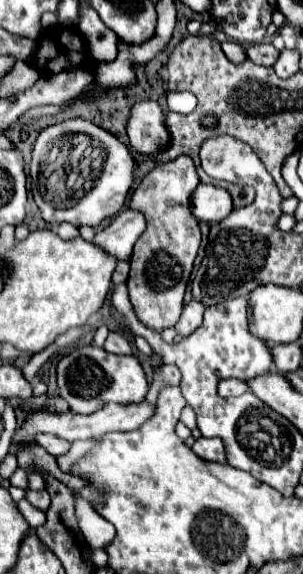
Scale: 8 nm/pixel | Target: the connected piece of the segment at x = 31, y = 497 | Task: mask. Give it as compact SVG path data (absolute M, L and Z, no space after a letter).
M27 489L25 499L27 499L33 507L37 507L37 509L41 509L41 511L49 509L49 493L47 493L45 489L43 489L43 491L31 491L31 489Z

